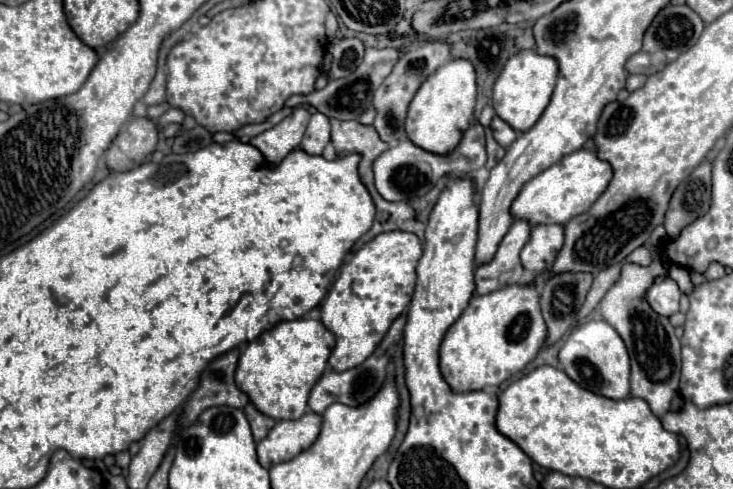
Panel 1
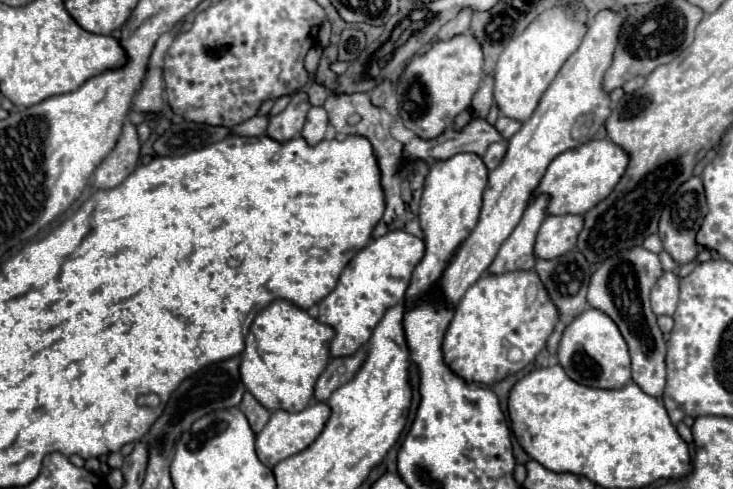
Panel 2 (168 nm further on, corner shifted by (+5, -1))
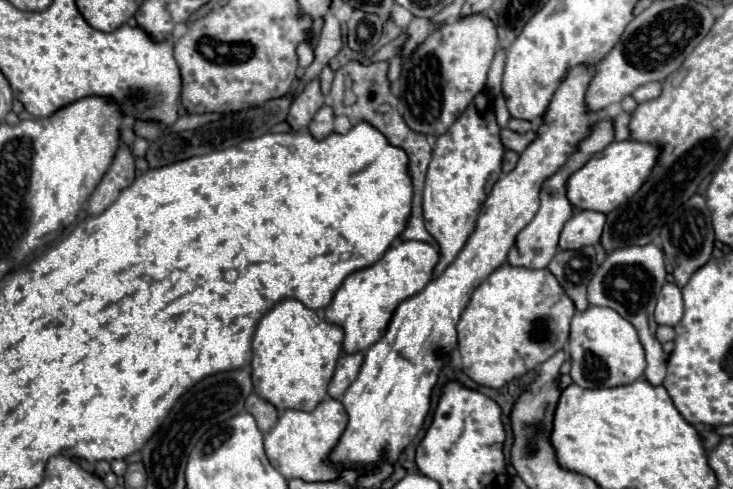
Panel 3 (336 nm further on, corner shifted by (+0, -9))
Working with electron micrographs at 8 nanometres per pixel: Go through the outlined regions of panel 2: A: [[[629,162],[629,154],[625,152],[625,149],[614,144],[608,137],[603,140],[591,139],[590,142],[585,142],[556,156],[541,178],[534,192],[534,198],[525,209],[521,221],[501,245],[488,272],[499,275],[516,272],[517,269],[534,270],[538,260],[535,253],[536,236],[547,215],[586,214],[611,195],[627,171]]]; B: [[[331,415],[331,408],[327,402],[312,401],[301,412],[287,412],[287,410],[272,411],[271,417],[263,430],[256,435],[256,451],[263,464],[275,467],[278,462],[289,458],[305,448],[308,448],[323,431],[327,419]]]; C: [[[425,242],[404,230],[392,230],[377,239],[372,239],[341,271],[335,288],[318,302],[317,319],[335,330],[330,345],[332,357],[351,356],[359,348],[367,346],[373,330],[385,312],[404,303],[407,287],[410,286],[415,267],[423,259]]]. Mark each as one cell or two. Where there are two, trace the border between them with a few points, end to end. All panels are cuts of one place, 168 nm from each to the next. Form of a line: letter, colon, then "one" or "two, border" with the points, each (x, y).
A: two, border (534, 196), (539, 192), (547, 194), (550, 201), (547, 206), (549, 214)
B: one
C: one

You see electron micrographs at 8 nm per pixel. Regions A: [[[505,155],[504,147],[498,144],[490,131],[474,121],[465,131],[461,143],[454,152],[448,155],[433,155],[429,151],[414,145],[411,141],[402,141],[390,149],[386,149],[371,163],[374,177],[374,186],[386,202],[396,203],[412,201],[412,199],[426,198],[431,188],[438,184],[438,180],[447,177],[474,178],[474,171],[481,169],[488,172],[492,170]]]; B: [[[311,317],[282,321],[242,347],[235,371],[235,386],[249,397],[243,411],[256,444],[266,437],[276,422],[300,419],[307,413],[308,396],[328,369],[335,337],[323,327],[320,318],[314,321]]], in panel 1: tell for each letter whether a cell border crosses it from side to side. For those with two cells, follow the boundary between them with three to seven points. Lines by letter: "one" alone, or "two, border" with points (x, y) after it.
A: two, border (486, 131), (484, 134), (484, 147), (486, 151), (484, 169)
B: two, border (249, 402), (263, 414), (277, 421)

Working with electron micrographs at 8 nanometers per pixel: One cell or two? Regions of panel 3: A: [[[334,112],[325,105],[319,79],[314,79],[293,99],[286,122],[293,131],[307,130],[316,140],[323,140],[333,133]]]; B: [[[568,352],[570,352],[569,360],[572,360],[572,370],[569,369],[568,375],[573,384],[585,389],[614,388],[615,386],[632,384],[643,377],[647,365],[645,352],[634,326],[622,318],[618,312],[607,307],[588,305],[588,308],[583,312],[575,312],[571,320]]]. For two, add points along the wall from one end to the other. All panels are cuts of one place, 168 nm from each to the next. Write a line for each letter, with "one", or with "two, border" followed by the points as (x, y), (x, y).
A: two, border (324, 105), (313, 115), (306, 129)
B: one

